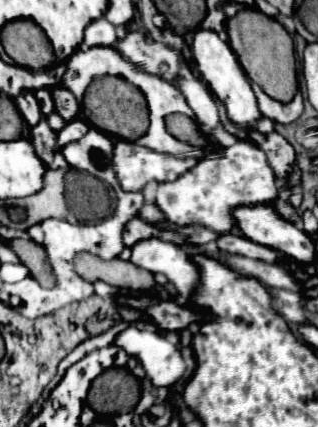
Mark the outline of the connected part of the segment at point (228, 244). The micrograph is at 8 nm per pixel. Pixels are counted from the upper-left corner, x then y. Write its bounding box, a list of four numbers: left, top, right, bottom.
[217,233,277,263]

